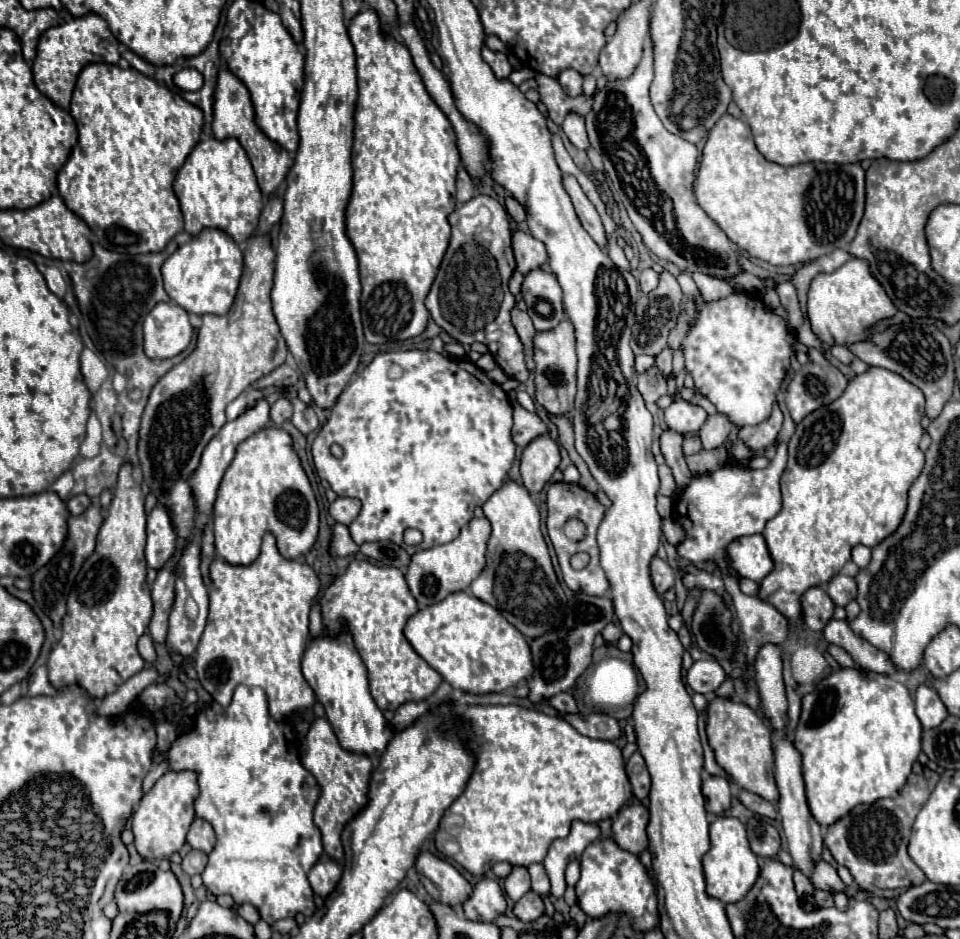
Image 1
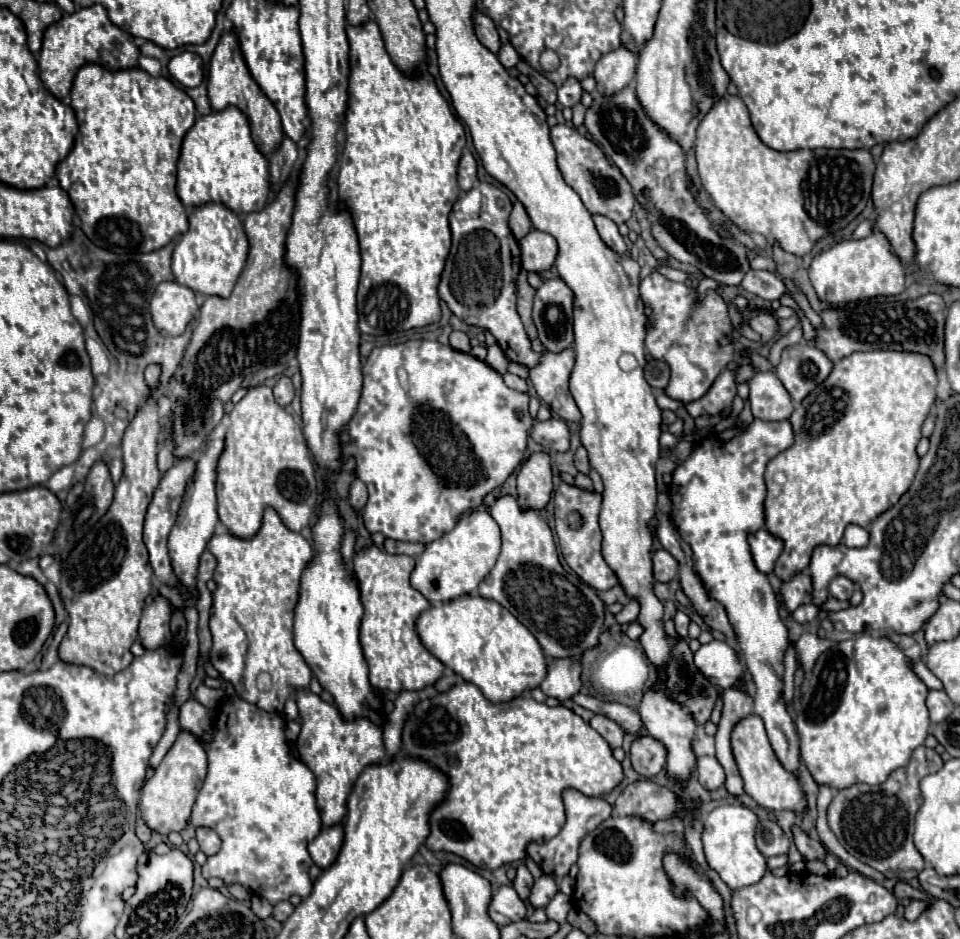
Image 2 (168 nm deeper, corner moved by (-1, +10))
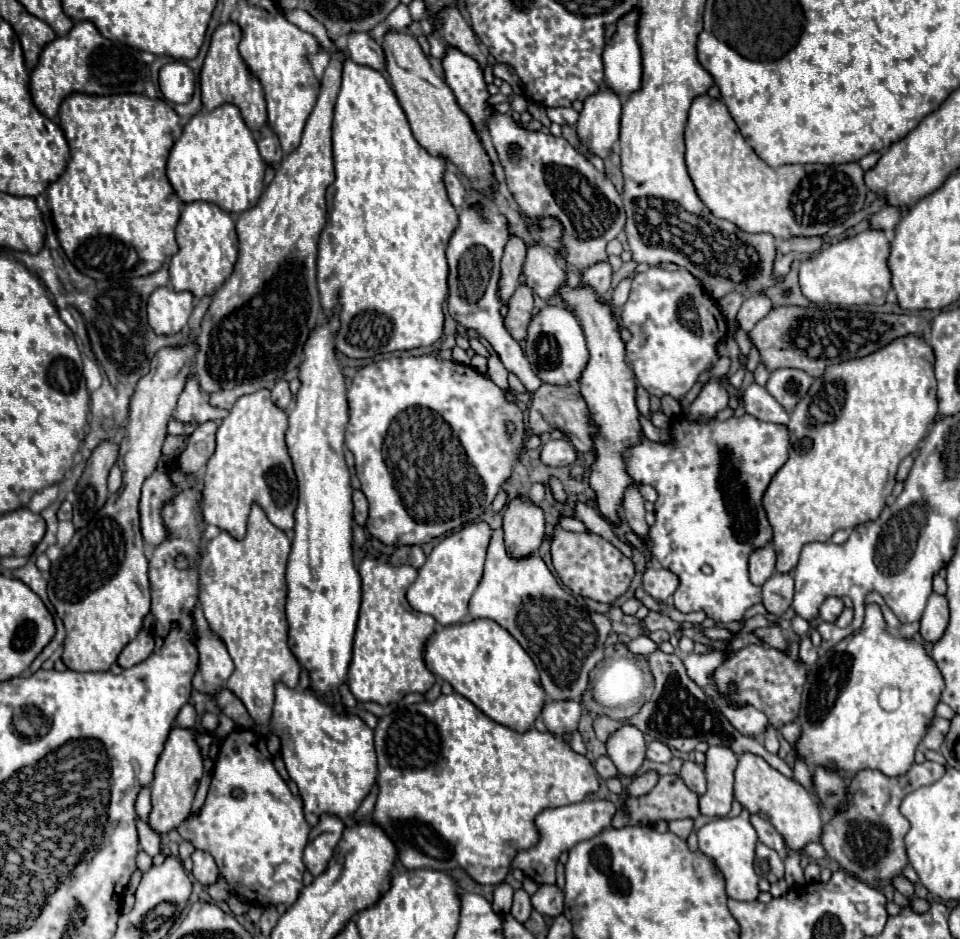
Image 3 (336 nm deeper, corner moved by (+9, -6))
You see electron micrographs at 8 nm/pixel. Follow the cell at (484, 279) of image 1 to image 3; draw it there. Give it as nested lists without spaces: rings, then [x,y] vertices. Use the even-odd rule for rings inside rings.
[[[482,202],[480,206],[468,206],[468,208],[472,208],[470,216],[466,220],[464,218],[460,220],[446,248],[446,258],[450,266],[448,300],[446,300],[448,312],[458,324],[470,330],[476,330],[482,338],[486,338],[490,346],[496,350],[496,354],[500,356],[506,370],[516,374],[528,392],[534,392],[538,390],[542,380],[532,372],[528,358],[524,356],[520,344],[504,328],[504,318],[500,314],[500,308],[502,308],[502,300],[498,296],[500,258],[502,258],[504,244],[510,236],[508,220],[498,210],[494,212],[490,206],[482,206]]]

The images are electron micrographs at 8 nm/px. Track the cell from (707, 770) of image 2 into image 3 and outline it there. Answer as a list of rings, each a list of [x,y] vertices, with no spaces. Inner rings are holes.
[[[684,762],[682,766],[682,772],[680,772],[680,778],[684,780],[684,784],[696,792],[698,796],[702,796],[706,792],[706,774],[704,774],[704,768],[696,762]]]

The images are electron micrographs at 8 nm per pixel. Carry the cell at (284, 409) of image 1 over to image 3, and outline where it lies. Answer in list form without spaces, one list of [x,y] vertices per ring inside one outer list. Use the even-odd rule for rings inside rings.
[[[278,380],[276,386],[272,388],[272,402],[274,402],[280,410],[286,410],[288,404],[290,404],[290,400],[292,400],[292,394],[290,394],[290,390],[288,390],[288,382]]]

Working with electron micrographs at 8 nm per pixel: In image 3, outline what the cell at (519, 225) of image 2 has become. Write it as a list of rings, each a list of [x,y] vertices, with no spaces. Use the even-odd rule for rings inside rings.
[[[510,236],[506,246],[504,246],[504,256],[502,256],[502,278],[500,278],[500,300],[506,304],[512,292],[518,288],[518,278],[520,270],[524,264],[526,256],[526,244],[518,236]]]

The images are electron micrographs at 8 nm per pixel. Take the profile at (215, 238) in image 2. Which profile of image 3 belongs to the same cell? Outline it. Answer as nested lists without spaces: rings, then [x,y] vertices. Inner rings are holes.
[[[208,202],[186,204],[176,226],[178,254],[170,260],[170,282],[176,292],[192,292],[194,298],[212,296],[234,272],[238,260],[238,238],[234,220],[228,212]]]

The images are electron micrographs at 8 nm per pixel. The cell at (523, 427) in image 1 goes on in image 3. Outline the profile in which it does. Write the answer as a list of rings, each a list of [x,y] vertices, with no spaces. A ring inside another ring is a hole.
[[[550,440],[540,450],[540,460],[546,466],[570,466],[576,460],[576,450],[568,440]]]

